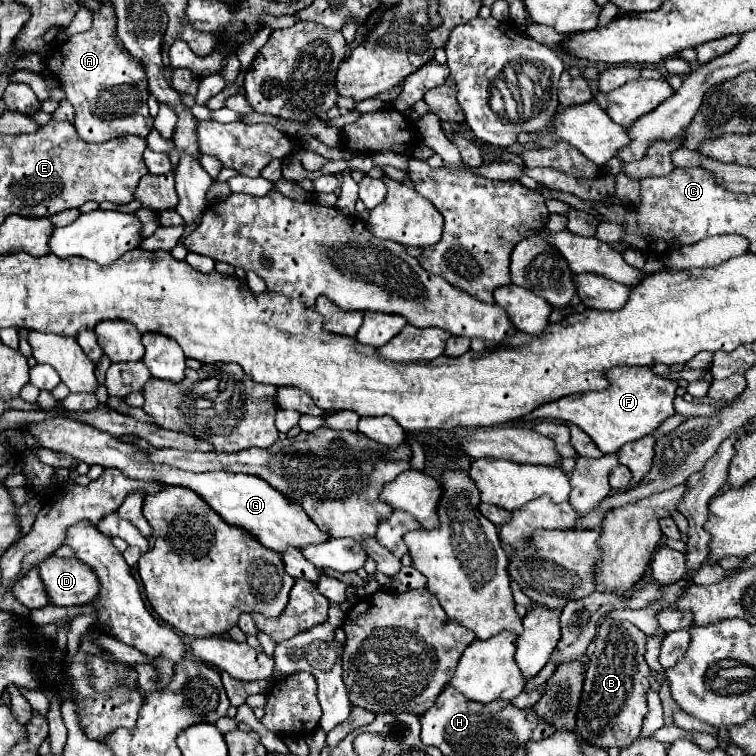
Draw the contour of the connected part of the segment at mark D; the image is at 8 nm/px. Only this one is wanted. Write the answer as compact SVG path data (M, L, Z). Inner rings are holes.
M46 558L40 566L40 578L50 604L78 606L88 604L98 594L98 580L92 570L74 558Z

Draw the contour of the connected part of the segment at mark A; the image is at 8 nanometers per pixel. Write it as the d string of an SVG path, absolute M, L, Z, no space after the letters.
M102 4L88 32L68 38L48 56L48 68L58 76L66 100L74 106L74 128L84 142L106 142L126 134L146 138L152 128L148 114L146 74L136 58L122 52L114 40L116 16L112 4Z

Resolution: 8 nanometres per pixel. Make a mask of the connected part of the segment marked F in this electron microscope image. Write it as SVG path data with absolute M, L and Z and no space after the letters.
M616 366L608 372L610 388L602 392L584 392L584 394L572 394L564 396L556 402L548 402L540 408L536 408L528 420L560 420L566 424L580 426L594 444L602 450L602 454L614 454L618 452L626 442L640 440L648 434L652 434L666 418L674 414L674 396L676 396L676 382L666 380L662 376L656 376L650 368L628 368L628 366Z

